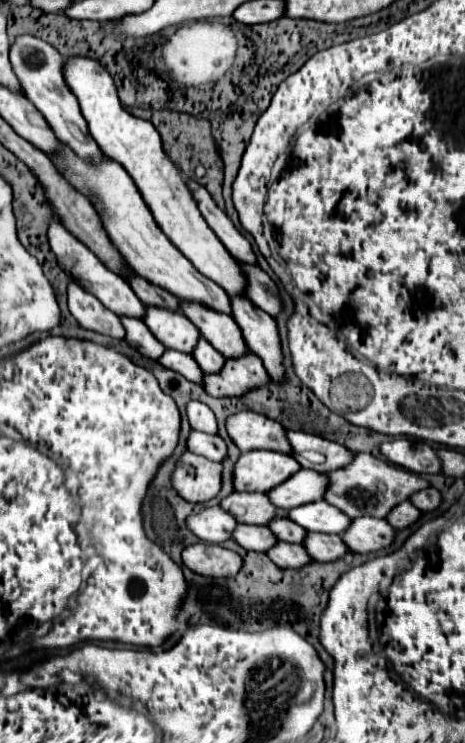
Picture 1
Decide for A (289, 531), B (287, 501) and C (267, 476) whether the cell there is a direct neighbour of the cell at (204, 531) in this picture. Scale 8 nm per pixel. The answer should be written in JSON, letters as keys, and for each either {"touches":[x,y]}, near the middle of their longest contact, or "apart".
{"A":"apart","B":"apart","C":"apart"}

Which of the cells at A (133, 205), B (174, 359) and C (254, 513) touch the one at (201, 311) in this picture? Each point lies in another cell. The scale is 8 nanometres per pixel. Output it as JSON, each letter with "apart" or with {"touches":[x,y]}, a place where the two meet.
{"A":{"touches":[205,304]},"B":"apart","C":"apart"}

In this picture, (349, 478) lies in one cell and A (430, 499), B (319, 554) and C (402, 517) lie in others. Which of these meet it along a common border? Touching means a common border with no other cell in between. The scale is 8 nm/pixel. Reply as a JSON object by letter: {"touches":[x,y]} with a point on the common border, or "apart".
{"A":{"touches":[418,490]},"B":"apart","C":{"touches":[394,506]}}

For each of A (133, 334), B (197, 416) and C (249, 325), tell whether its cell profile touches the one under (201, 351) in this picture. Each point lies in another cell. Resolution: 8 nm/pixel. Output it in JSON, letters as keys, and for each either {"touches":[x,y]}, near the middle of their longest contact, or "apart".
{"A":"apart","B":"apart","C":"apart"}

